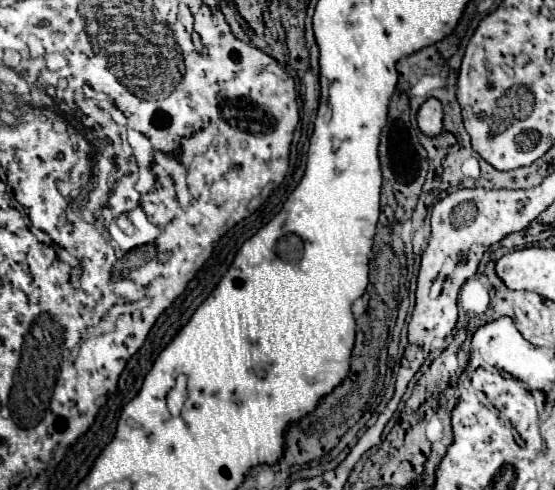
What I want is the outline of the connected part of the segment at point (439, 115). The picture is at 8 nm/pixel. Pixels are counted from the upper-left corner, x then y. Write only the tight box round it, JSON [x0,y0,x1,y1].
[417,98,443,136]

